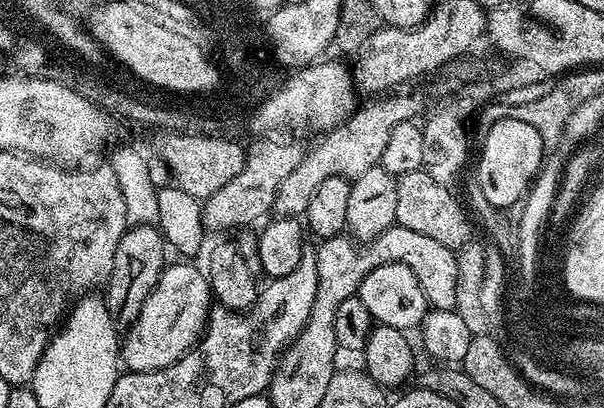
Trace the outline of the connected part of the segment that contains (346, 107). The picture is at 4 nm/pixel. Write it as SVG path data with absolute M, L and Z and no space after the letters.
M321 59L288 74L289 78L268 94L252 114L253 121L265 135L285 135L288 129L321 129L328 131L343 124L358 108L358 90L350 66Z

